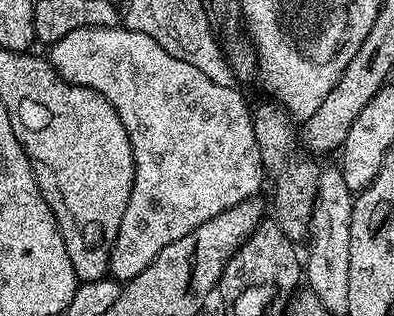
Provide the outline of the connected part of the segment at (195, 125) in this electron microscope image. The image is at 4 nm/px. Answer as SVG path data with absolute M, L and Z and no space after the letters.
M122 24L108 28L76 28L76 32L68 32L68 36L53 42L49 50L48 60L65 82L100 92L100 96L116 108L120 124L124 124L132 144L132 196L128 208L124 208L124 220L110 257L110 274L119 283L125 284L140 276L172 240L188 236L192 228L200 228L200 224L212 220L212 216L220 216L220 212L259 193L264 171L256 144L254 116L238 88L208 80L200 68L192 68L192 64L168 56L152 36L128 30Z

